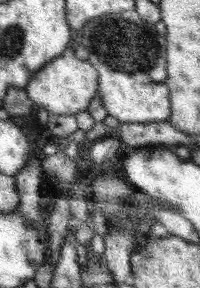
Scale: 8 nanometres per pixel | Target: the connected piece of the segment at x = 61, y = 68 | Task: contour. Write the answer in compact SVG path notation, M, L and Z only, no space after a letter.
M72 52L65 53L44 65L24 91L37 108L48 110L50 114L75 116L76 113L86 111L90 101L99 92L98 69L88 61L72 57Z

